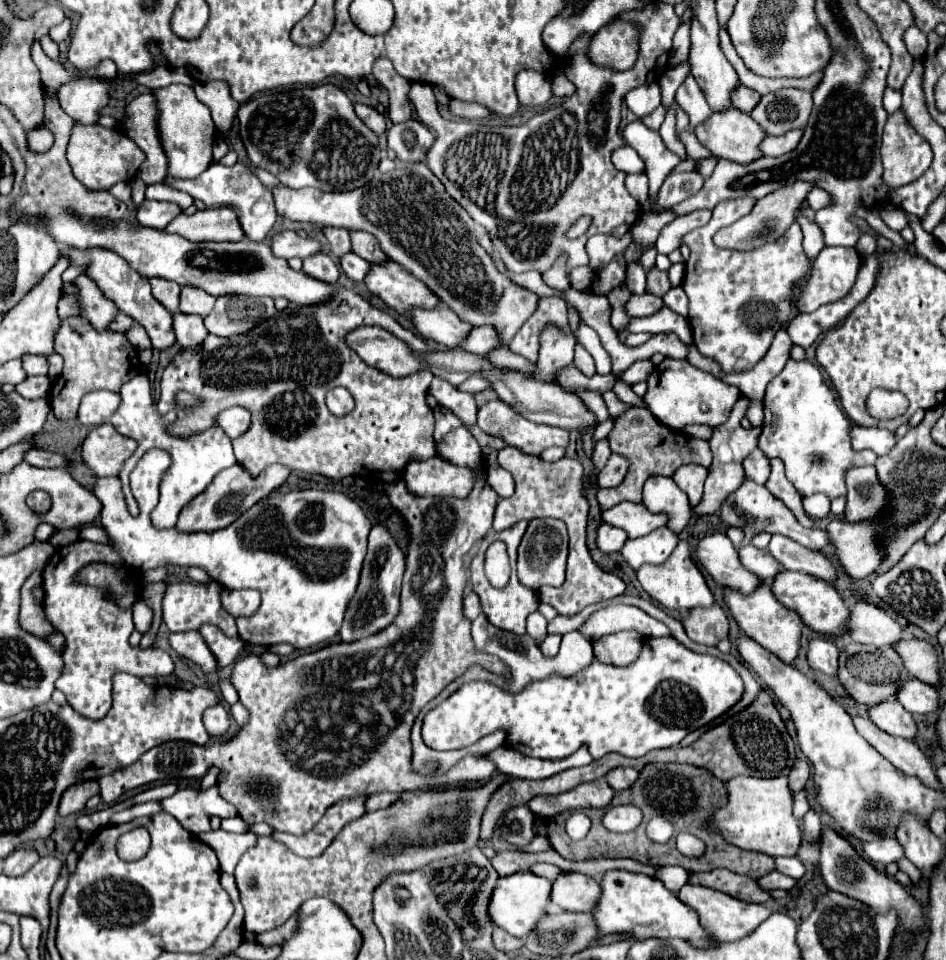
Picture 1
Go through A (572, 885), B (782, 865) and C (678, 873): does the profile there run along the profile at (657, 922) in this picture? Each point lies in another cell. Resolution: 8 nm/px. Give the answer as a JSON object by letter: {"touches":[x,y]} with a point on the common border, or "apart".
{"A":{"touches":[599,896]},"B":"apart","C":{"touches":[664,885]}}

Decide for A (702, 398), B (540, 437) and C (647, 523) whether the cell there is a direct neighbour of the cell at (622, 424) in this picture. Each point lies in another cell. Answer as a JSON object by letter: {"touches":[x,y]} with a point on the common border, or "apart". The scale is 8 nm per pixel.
{"A":{"touches":[661,421]},"B":"apart","C":{"touches":[622,501]}}

